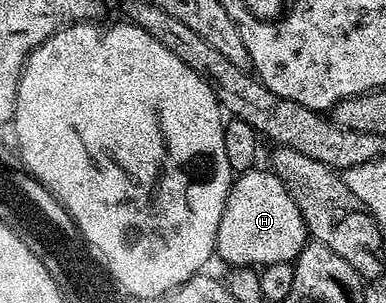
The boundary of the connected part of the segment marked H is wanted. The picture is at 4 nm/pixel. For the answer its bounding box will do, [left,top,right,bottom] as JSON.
[217,170,309,266]

